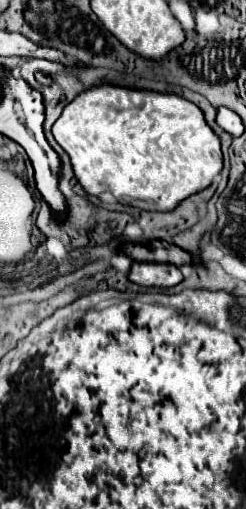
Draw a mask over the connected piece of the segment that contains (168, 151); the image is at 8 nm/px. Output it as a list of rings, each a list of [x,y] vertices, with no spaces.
[[[113,85],[93,87],[77,95],[63,109],[51,131],[55,141],[71,157],[75,177],[89,195],[99,197],[109,191],[119,203],[145,211],[173,211],[183,199],[207,189],[223,167],[219,137],[205,123],[203,111],[195,103],[177,95]]]

